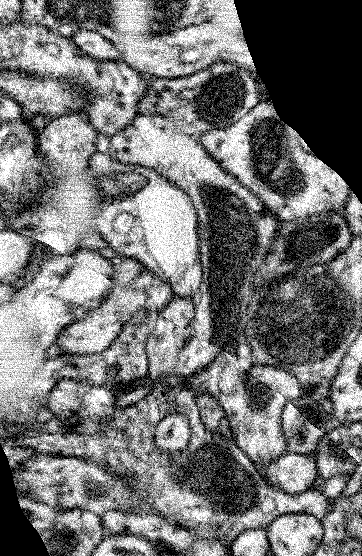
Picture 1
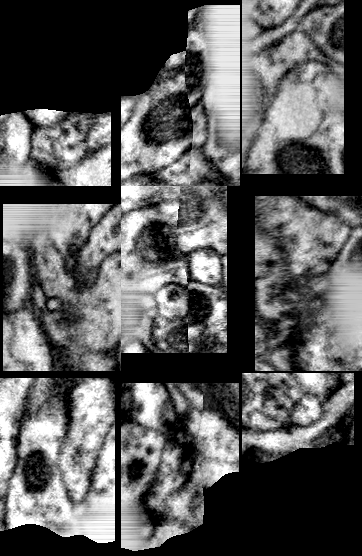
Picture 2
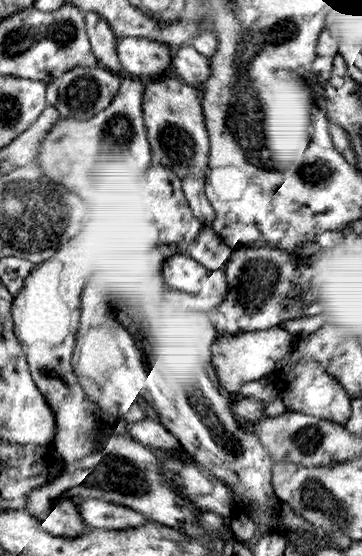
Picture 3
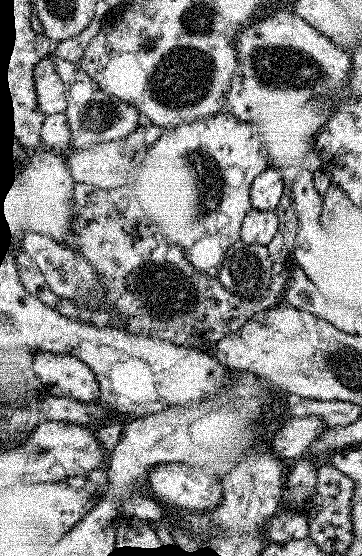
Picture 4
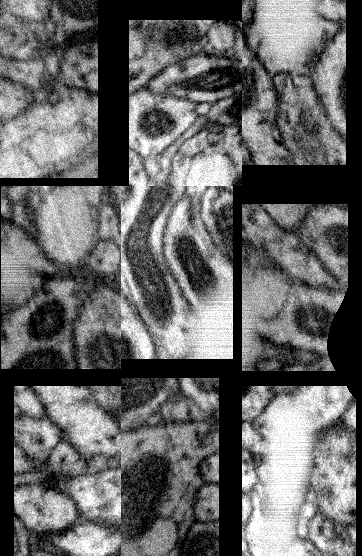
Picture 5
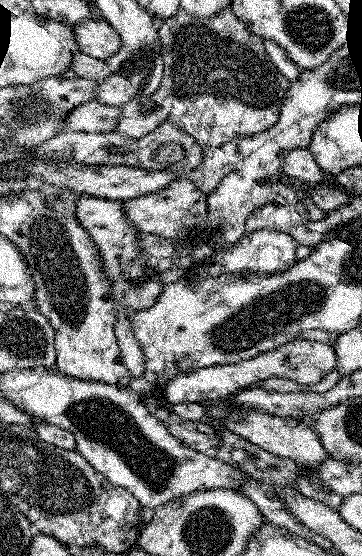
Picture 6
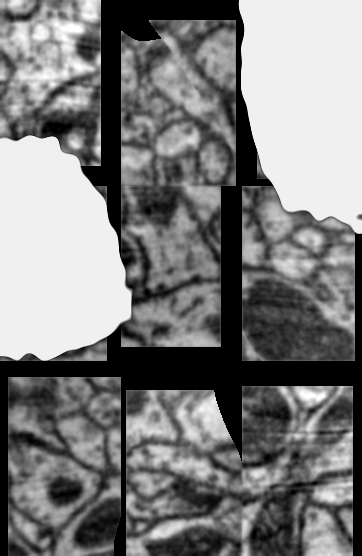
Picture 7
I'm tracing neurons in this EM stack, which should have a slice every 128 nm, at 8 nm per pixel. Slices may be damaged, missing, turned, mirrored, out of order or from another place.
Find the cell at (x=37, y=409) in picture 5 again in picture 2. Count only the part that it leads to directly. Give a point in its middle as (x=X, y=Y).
(x=106, y=124)

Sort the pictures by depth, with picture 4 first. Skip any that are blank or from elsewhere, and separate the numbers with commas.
4, 5, 2, 3, 1, 7, 6

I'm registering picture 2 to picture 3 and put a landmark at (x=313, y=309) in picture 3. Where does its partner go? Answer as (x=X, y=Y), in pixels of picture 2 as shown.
(x=190, y=428)

